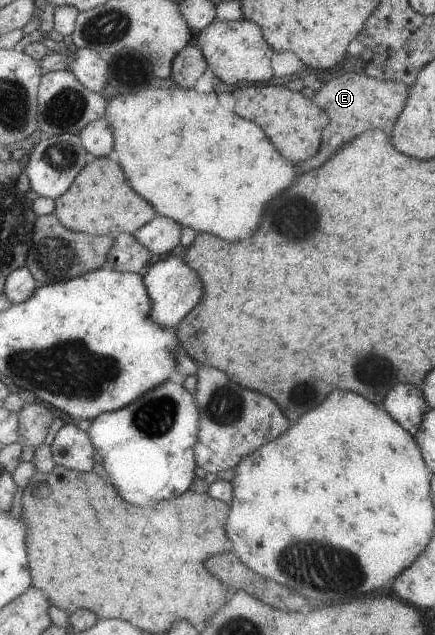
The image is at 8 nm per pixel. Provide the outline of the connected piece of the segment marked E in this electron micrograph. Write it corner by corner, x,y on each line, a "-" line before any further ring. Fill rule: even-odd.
347,72
339,78
333,78
316,92
314,102
328,112
330,122
324,130
321,144
321,154
309,160
309,168
323,166
339,148
341,144
351,142
353,138
365,133
367,130
378,129
391,134
399,121
400,115
408,104
411,87
396,81
380,80
369,77
365,72

